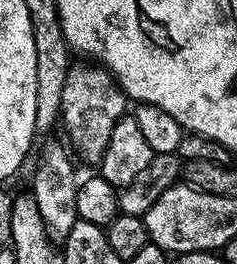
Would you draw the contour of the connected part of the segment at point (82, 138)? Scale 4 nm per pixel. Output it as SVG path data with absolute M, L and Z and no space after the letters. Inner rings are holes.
M97 62L85 63L89 64L74 63L67 74L67 82L63 82L60 123L63 128L65 124L72 151L87 163L97 166L107 150L107 142L111 140L111 130L115 130L118 122L127 115L127 97L108 68Z

